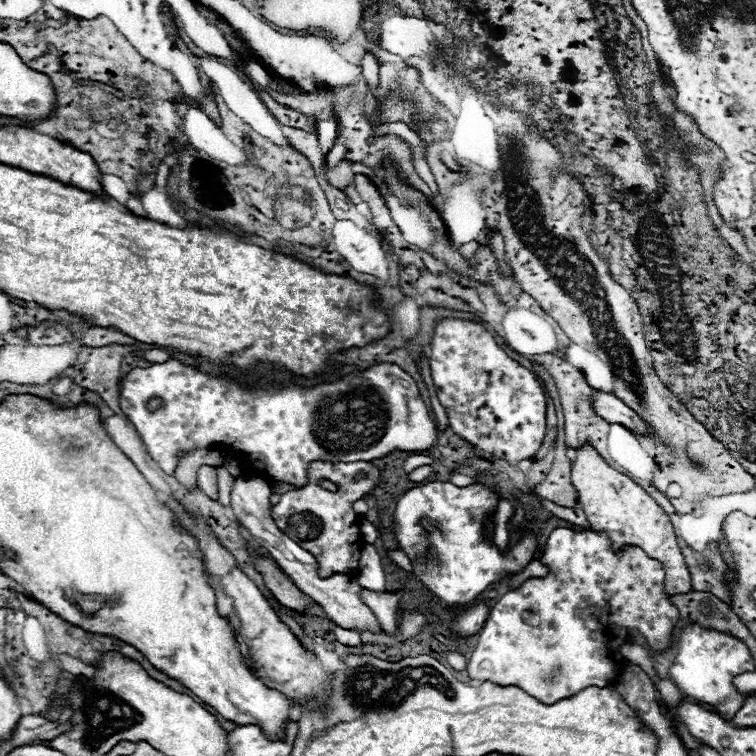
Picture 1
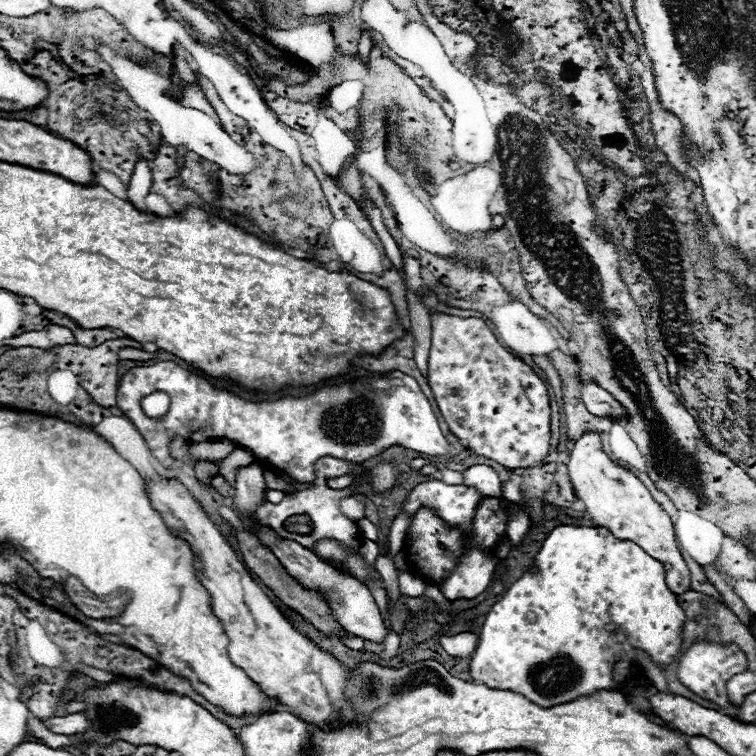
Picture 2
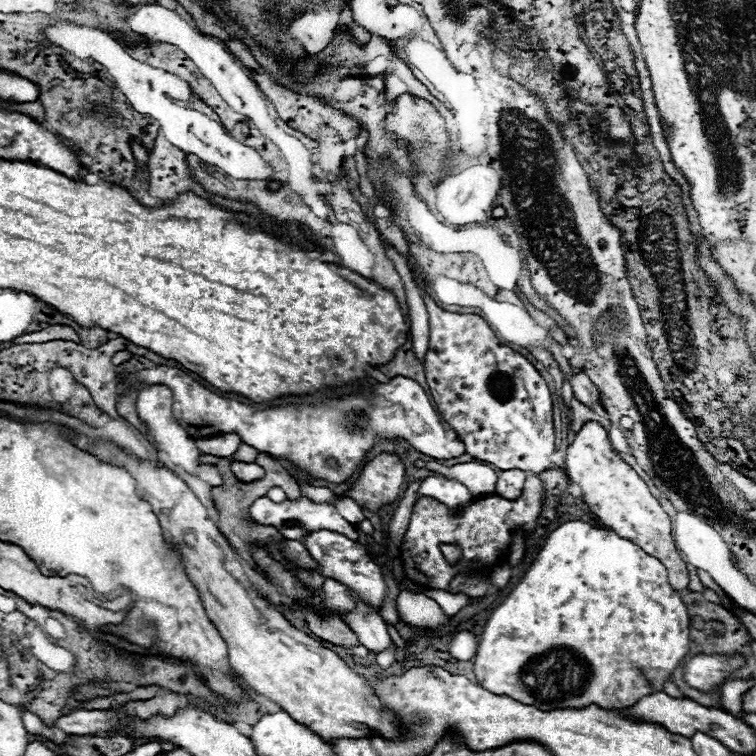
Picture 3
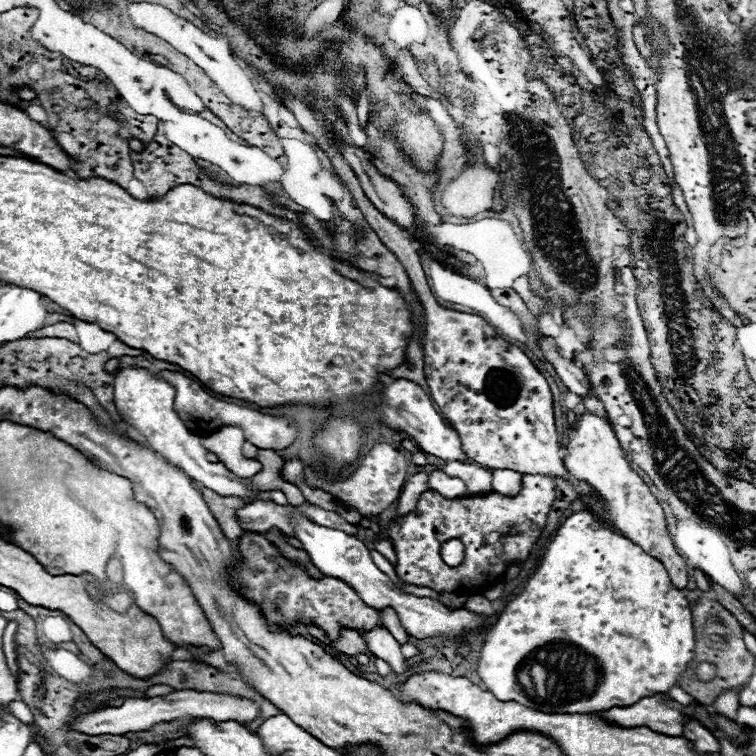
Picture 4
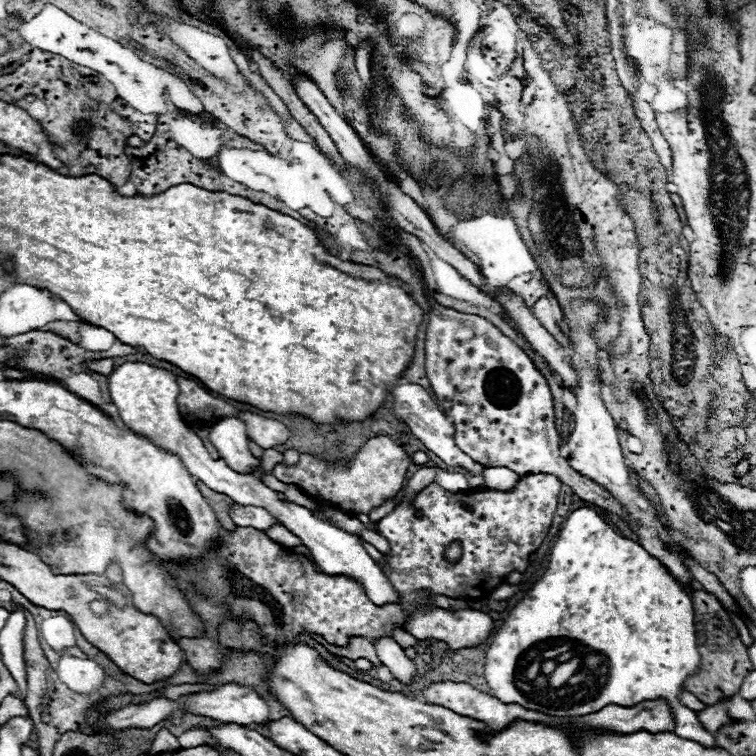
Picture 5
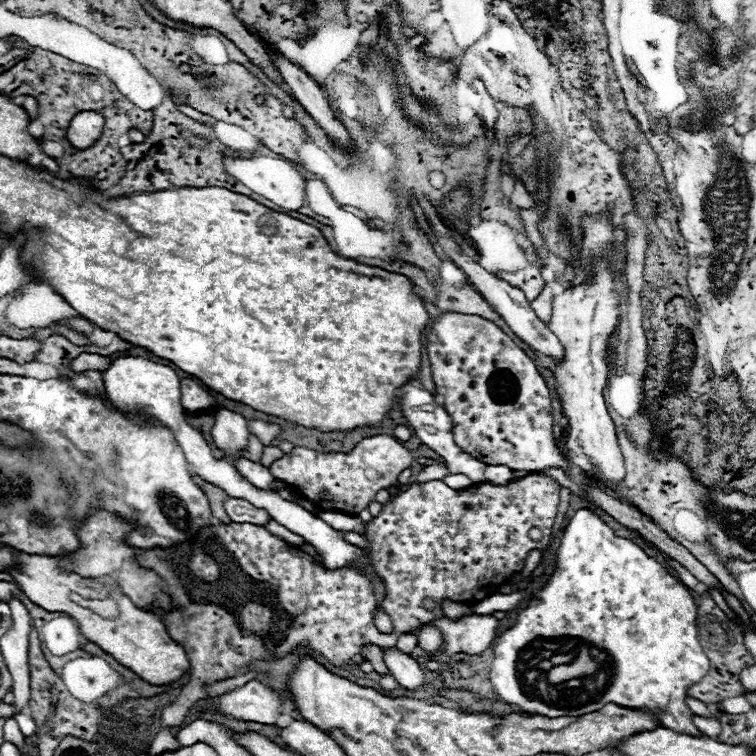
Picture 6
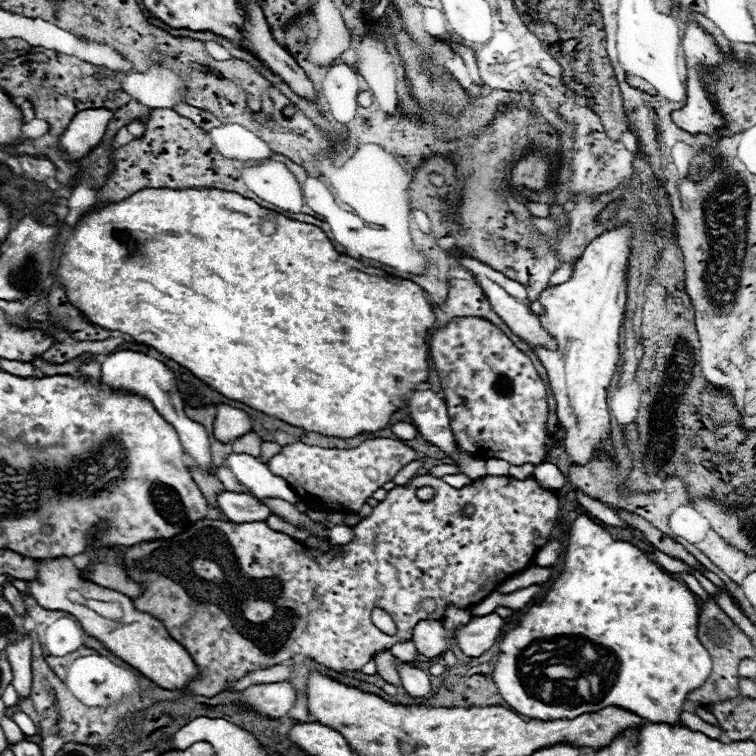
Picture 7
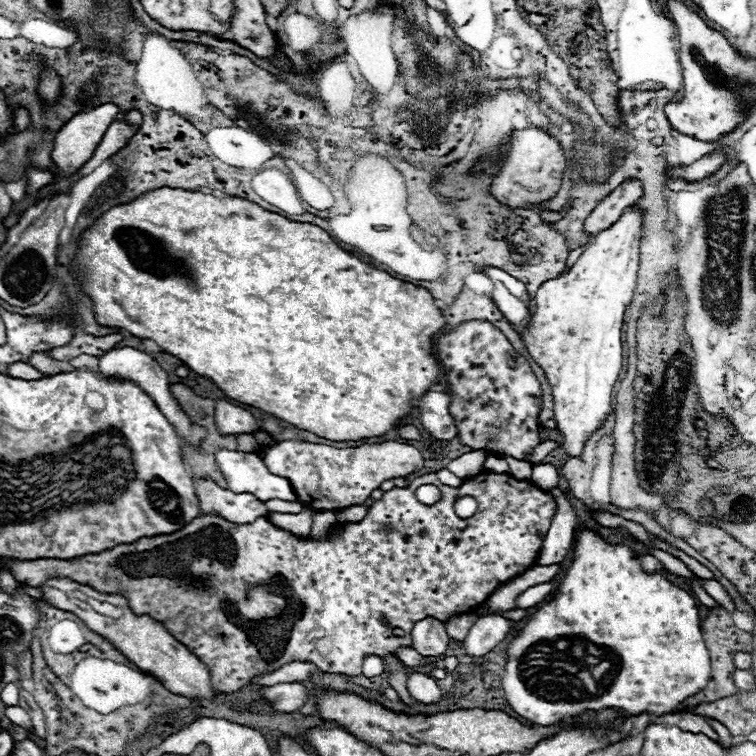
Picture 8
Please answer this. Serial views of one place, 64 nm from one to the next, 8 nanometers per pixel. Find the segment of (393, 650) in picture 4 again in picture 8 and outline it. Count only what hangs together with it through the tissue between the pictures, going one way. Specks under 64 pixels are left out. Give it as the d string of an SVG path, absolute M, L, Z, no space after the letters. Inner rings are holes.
M412 672L406 676L408 676L406 688L412 698L416 698L418 702L424 702L424 704L436 704L440 700L442 694L440 694L440 688L436 686L434 678L430 678L422 672Z

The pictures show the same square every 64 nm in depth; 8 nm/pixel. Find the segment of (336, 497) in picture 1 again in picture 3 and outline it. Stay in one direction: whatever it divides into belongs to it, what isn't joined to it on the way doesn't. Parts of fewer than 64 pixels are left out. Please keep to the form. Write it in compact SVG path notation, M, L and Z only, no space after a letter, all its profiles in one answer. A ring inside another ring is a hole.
M266 496L264 498L258 498L254 500L254 504L250 506L250 518L258 524L264 524L264 526L274 526L284 538L288 540L298 540L298 542L304 542L304 536L308 532L318 532L318 530L330 530L330 532L338 532L350 540L358 540L360 536L360 530L356 528L356 524L350 524L346 522L338 512L336 512L336 506L332 502L312 502L310 498L306 496L300 496L298 500L284 500L280 504L268 500Z

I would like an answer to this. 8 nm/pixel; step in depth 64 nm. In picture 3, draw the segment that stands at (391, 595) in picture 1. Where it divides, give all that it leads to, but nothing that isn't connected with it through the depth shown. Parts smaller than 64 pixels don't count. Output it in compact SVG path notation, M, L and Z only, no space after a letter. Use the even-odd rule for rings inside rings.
M392 644L388 650L378 652L374 658L376 658L376 662L378 662L382 668L388 668L388 666L394 662L394 654L396 654L396 646Z

